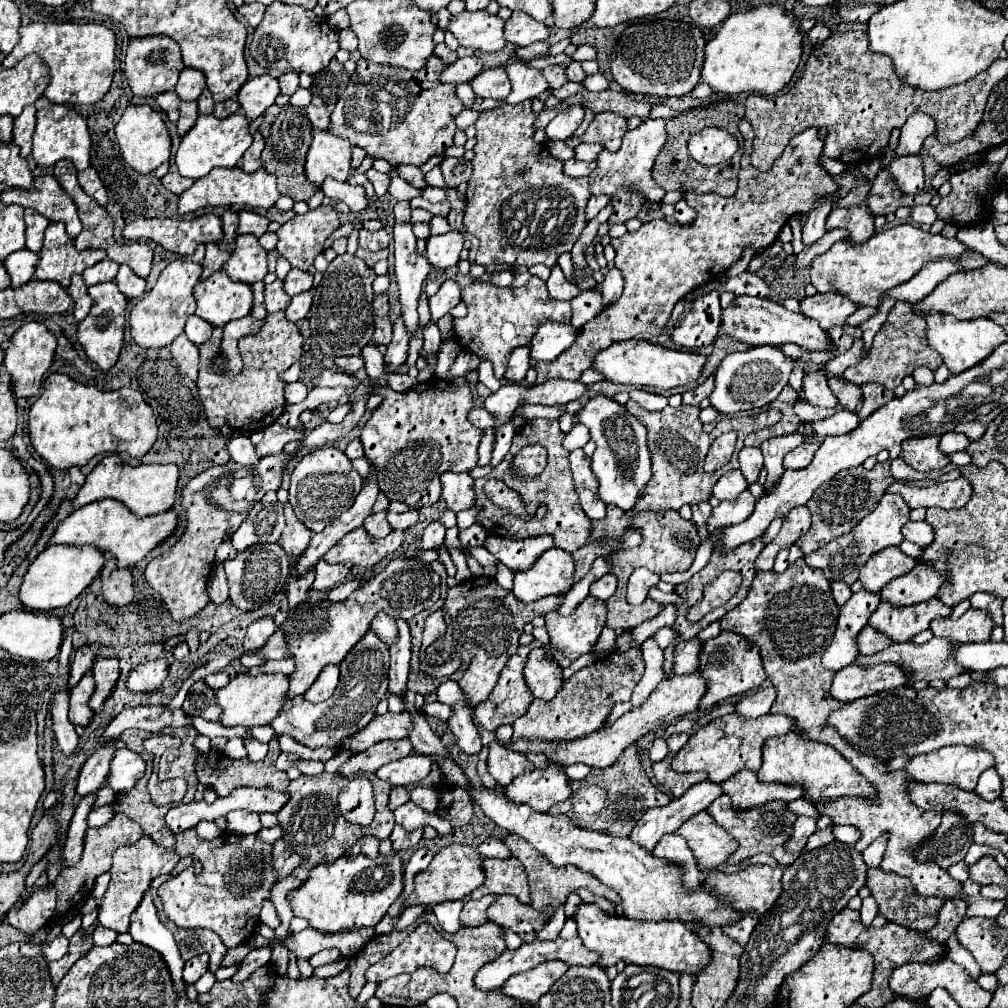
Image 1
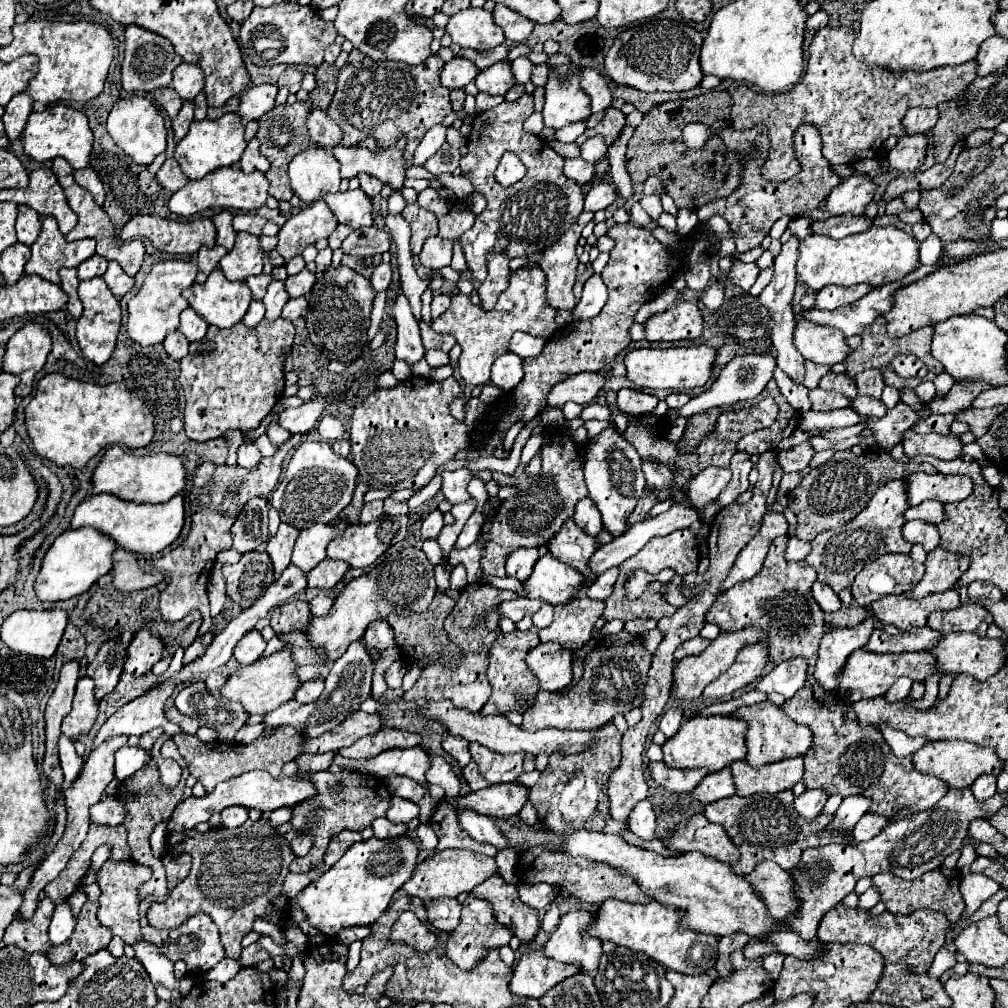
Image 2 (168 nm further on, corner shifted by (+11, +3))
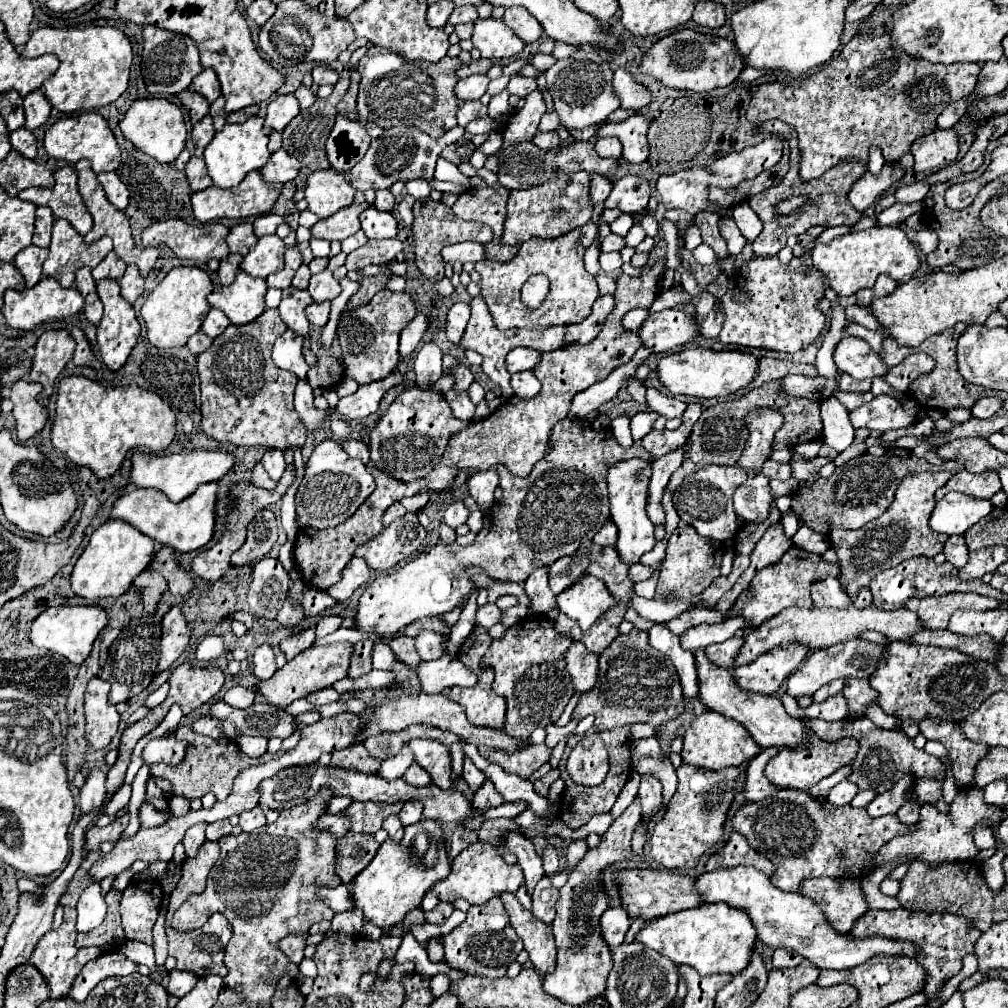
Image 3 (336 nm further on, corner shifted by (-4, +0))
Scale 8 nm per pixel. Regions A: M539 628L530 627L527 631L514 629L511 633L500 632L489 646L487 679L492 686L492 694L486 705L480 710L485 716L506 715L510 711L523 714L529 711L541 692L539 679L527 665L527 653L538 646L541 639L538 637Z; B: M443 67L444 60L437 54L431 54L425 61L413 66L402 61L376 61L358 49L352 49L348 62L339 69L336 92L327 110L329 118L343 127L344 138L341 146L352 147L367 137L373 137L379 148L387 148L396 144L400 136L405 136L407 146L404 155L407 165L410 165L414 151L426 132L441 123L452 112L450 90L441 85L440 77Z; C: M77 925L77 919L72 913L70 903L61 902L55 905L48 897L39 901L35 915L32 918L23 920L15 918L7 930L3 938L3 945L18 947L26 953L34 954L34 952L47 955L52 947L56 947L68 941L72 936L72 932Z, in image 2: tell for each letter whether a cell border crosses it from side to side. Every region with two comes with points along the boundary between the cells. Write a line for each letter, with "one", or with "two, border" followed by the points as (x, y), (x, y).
A: one
B: one
C: two, border (55, 905), (47, 929), (48, 938), (53, 946)

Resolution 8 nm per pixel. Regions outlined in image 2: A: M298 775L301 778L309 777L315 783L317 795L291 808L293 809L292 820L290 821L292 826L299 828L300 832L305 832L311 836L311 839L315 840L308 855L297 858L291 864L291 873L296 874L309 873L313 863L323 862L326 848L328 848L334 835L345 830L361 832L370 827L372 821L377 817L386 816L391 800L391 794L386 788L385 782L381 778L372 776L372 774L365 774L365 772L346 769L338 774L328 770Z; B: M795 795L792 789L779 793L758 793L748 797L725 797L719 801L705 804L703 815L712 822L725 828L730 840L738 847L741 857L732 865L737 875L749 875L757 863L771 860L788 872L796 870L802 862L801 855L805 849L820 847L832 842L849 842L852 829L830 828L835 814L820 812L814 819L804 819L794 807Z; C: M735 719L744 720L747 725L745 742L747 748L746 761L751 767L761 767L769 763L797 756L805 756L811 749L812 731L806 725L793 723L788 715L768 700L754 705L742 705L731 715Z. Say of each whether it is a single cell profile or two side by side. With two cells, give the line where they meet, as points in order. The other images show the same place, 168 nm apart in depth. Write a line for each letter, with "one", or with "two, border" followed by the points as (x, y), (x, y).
A: one
B: one
C: one

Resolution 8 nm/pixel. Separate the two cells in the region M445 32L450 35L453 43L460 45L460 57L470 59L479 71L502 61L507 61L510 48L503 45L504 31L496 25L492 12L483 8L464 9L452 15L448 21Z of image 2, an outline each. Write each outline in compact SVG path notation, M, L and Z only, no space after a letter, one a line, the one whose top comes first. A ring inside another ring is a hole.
M483 8L464 9L452 15L445 32L461 49L488 51L503 45L504 31L496 25L492 12Z
M500 45L498 47L494 47L494 49L489 49L488 51L460 49L460 53L458 53L458 55L460 57L470 59L479 71L483 71L498 62L507 61L509 51L510 48Z

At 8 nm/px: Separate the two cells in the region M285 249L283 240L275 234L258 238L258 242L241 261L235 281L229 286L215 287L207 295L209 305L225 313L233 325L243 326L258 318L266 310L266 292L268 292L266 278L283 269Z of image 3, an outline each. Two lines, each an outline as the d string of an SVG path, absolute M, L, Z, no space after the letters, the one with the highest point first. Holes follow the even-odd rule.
M267 235L258 238L240 264L240 270L251 277L266 279L284 266L286 247L279 236Z
M239 269L233 283L229 286L215 287L207 295L207 298L212 308L217 308L226 314L226 318L230 320L230 324L243 326L258 318L266 310L266 292L268 292L266 279L251 277Z

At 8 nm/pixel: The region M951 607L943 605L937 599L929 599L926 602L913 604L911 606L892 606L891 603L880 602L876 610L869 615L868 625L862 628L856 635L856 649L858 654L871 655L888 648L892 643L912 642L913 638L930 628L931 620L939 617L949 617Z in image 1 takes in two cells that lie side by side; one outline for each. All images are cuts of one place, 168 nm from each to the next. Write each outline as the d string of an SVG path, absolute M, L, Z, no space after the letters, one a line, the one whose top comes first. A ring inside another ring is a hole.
M937 599L902 607L880 602L869 615L868 626L888 636L892 643L912 642L919 632L930 628L931 620L949 617L951 610Z
M866 625L859 632L859 635L856 635L855 644L858 654L871 655L888 648L892 642L885 634L881 634L872 629L872 626Z

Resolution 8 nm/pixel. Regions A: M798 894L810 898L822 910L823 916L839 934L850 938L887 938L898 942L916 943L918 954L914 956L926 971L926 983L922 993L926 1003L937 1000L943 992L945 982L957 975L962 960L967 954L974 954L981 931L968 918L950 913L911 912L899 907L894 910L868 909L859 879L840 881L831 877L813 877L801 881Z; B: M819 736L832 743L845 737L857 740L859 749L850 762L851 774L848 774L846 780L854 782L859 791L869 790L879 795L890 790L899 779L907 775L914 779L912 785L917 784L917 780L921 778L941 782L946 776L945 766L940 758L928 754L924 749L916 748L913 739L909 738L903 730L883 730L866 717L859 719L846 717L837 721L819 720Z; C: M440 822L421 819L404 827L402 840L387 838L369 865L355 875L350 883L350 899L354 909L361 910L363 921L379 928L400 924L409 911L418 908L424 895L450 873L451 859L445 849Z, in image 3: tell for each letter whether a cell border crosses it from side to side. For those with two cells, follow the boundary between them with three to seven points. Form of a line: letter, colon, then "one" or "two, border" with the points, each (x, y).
A: two, border (867, 908), (866, 912), (853, 924), (848, 934)
B: one
C: one

